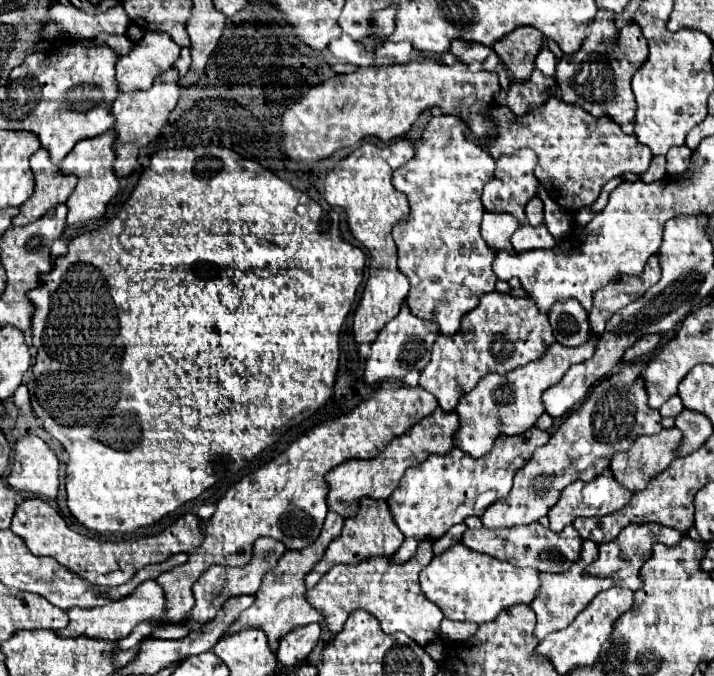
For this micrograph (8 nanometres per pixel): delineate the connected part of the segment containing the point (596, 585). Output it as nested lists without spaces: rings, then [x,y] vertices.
[[[585,540],[579,560],[577,560],[567,572],[561,572],[561,574],[545,574],[545,572],[541,572],[541,574],[539,574],[539,578],[541,578],[541,590],[539,590],[537,598],[533,600],[533,604],[531,604],[533,612],[537,614],[534,634],[539,642],[542,642],[550,633],[545,624],[555,624],[555,630],[567,628],[567,626],[571,624],[571,620],[575,620],[575,616],[577,616],[601,590],[607,590],[607,588],[611,588],[611,586],[615,584],[611,578],[595,578],[595,576],[587,576],[587,578],[585,578],[585,576],[583,576],[583,568],[585,568],[587,564],[591,564],[595,558],[597,558],[597,546],[595,546],[591,540]]]

